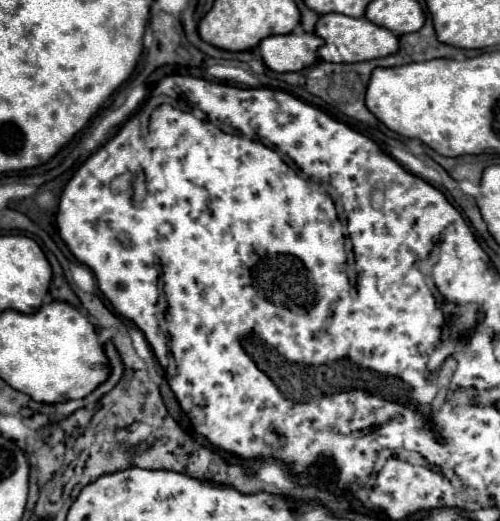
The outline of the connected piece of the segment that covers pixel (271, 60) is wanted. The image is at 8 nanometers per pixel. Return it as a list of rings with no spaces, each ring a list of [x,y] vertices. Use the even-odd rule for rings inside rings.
[[[286,34],[268,36],[260,42],[260,54],[266,66],[274,72],[300,72],[310,68],[318,56],[318,48],[324,44],[316,34]]]

